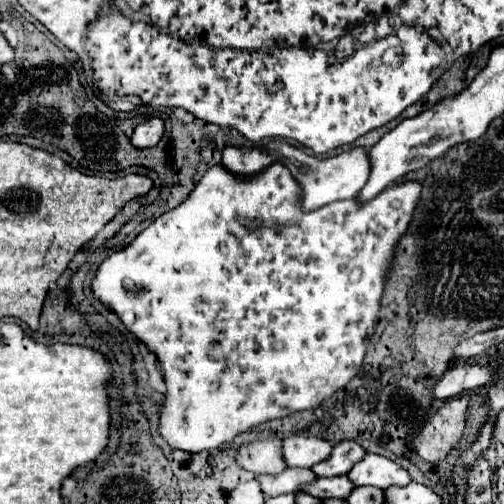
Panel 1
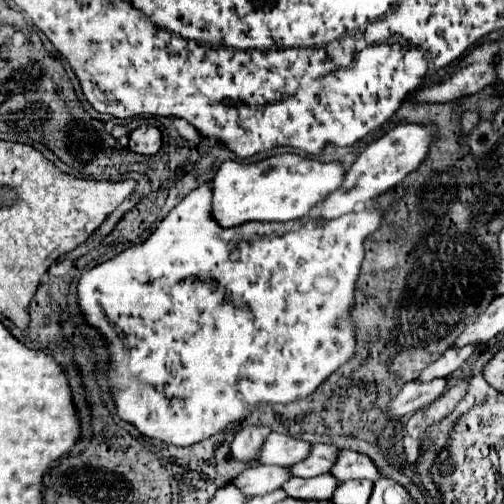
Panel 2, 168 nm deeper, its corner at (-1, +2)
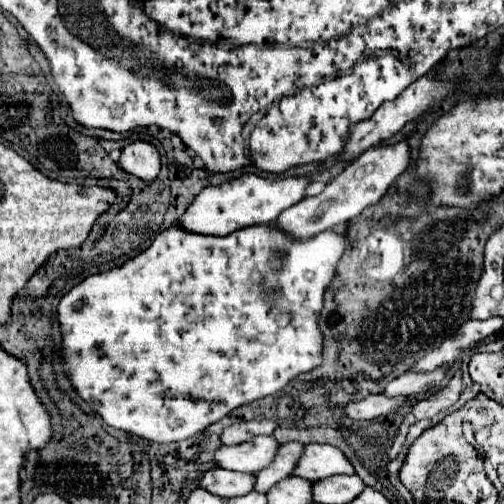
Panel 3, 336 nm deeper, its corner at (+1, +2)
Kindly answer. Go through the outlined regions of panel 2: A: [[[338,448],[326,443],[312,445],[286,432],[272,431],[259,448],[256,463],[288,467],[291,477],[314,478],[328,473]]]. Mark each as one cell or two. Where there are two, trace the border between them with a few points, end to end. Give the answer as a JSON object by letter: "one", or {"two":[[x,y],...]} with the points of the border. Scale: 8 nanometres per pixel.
{"A":{"two":[[312,445],[304,458],[288,467]]}}

